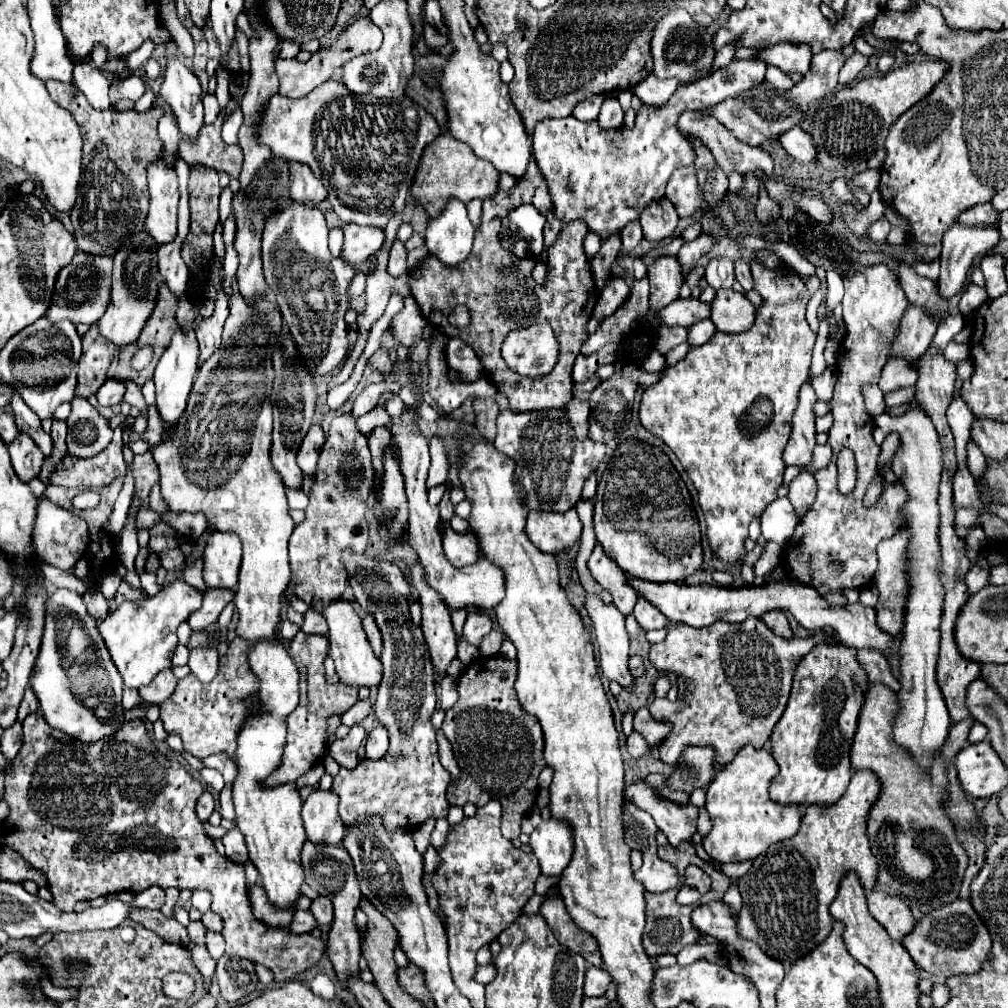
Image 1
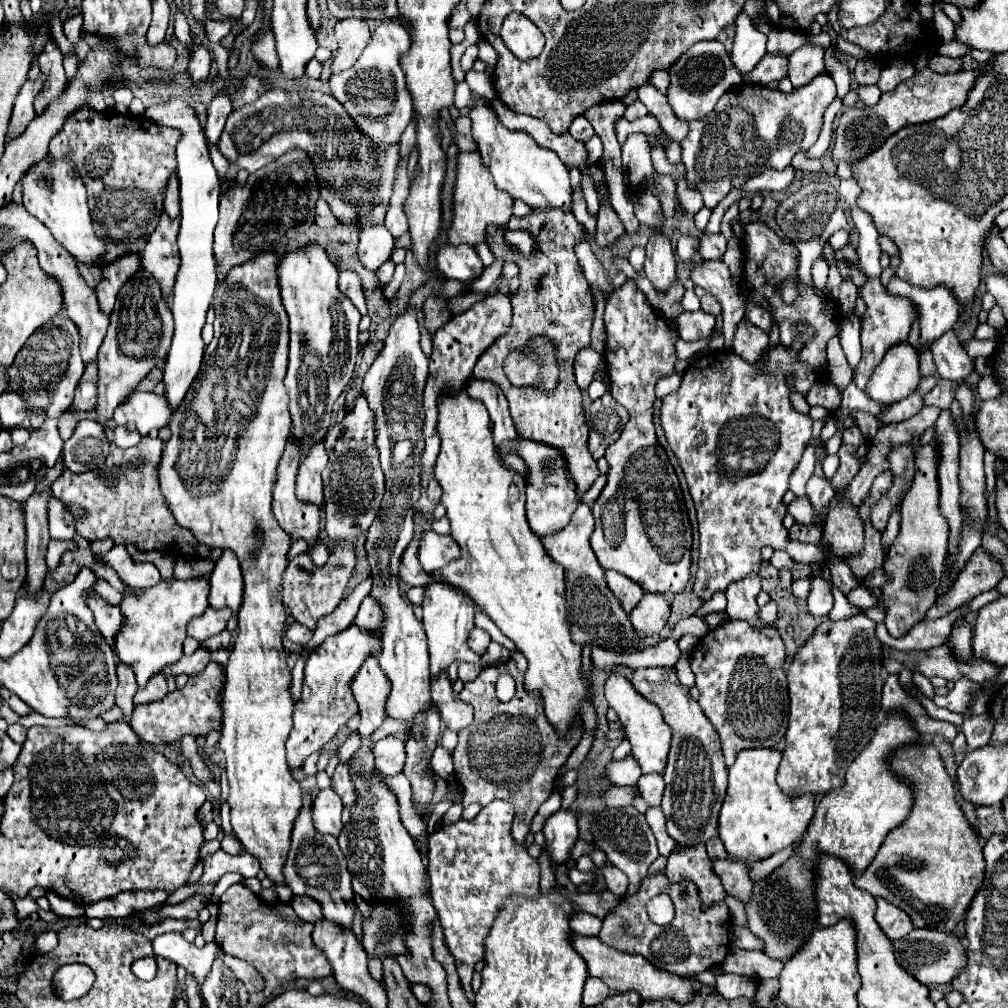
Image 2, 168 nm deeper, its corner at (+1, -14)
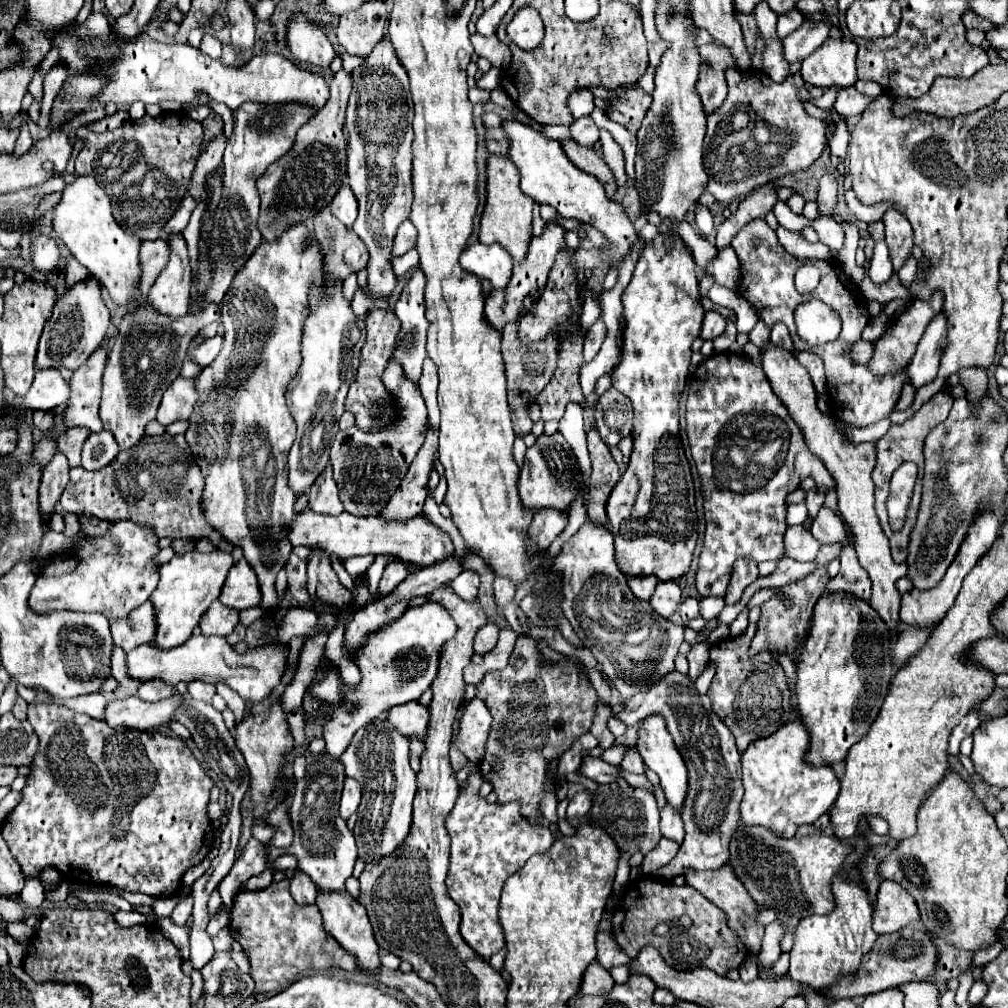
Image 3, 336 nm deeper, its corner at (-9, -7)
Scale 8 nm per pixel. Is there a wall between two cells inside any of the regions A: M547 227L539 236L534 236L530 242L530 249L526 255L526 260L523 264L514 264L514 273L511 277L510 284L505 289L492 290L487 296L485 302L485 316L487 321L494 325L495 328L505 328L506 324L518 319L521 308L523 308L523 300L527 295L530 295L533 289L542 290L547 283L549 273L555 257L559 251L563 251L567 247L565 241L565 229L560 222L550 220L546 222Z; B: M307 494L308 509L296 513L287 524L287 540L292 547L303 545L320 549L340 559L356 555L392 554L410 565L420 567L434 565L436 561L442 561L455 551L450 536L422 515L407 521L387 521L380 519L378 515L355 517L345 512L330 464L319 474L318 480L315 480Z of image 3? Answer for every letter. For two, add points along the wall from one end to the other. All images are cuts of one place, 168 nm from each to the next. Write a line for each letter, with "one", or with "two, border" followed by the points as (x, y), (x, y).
A: one
B: two, border (308, 508), (310, 507), (322, 514), (337, 515), (340, 512), (344, 512)

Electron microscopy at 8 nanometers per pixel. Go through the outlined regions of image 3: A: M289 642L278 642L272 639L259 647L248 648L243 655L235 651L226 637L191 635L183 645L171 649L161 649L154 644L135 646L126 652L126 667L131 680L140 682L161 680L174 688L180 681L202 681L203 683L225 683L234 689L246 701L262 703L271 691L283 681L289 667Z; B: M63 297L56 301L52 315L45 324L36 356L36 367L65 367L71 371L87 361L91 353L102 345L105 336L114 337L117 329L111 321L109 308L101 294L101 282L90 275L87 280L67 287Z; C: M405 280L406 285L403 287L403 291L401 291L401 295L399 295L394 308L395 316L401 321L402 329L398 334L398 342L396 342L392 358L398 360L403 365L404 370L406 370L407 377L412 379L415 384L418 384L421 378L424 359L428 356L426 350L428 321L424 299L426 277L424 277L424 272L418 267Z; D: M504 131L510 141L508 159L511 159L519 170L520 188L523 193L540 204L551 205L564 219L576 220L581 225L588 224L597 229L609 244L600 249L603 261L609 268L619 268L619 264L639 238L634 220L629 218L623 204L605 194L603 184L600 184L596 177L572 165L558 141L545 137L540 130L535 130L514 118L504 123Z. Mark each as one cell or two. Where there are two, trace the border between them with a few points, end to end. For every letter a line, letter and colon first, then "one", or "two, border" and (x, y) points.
A: one
B: one
C: one
D: one

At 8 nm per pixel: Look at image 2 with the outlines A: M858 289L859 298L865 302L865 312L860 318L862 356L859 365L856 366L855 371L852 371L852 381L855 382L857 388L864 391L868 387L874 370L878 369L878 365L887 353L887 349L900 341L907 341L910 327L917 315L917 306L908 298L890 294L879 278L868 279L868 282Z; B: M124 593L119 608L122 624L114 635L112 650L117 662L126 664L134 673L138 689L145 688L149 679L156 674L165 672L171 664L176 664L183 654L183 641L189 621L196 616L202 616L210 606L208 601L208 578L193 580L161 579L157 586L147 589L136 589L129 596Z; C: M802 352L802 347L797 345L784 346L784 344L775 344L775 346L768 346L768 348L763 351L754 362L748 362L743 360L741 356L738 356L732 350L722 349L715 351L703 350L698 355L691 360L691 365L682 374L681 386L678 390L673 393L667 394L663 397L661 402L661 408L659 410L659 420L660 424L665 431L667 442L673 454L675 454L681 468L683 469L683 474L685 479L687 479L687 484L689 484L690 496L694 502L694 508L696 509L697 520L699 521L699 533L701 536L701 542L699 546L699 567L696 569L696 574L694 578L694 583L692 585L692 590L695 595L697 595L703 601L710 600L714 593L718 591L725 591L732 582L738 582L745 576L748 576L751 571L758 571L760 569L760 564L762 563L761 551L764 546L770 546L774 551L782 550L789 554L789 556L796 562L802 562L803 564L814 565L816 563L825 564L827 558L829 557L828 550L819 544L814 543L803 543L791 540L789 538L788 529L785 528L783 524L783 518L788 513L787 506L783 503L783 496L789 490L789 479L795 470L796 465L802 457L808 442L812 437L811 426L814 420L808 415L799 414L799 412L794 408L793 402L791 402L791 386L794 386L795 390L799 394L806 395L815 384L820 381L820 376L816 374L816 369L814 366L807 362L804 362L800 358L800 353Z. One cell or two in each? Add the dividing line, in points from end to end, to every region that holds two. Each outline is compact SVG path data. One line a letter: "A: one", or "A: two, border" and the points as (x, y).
A: one
B: one
C: one

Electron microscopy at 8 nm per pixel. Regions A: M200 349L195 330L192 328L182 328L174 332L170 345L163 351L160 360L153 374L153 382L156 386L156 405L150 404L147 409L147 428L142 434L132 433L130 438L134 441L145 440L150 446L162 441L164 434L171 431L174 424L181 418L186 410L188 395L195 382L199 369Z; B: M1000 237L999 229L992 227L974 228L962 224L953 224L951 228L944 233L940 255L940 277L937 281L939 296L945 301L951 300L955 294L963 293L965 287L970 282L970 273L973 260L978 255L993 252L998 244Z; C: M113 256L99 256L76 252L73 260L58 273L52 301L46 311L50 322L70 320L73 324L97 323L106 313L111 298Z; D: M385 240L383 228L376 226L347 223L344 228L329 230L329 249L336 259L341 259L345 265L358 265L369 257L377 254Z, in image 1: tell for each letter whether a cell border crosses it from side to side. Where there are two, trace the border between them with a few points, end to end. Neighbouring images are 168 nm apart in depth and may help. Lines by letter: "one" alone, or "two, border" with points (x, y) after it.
A: two, border (156, 405), (158, 415), (162, 420), (164, 433)
B: one
C: one
D: two, border (343, 228), (342, 244), (342, 259)

